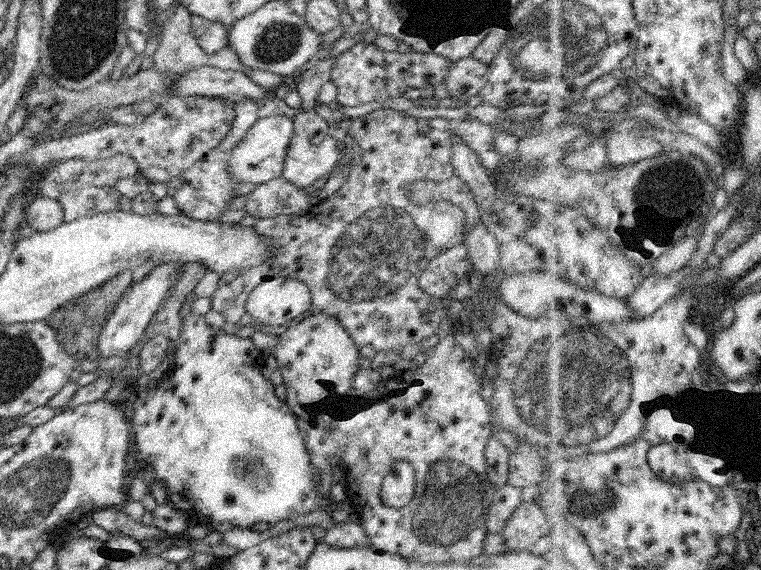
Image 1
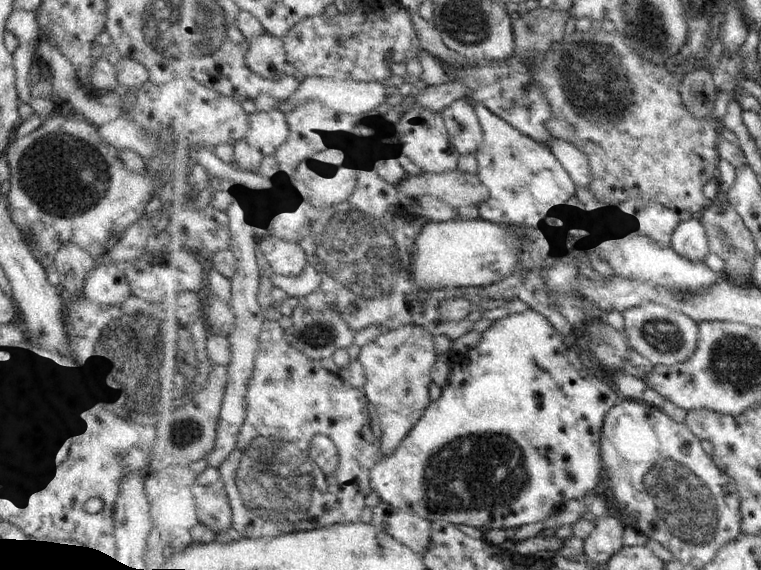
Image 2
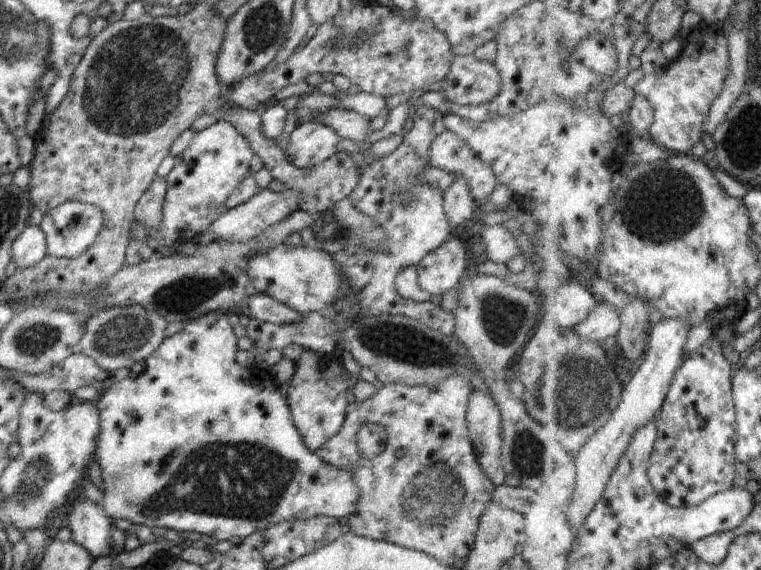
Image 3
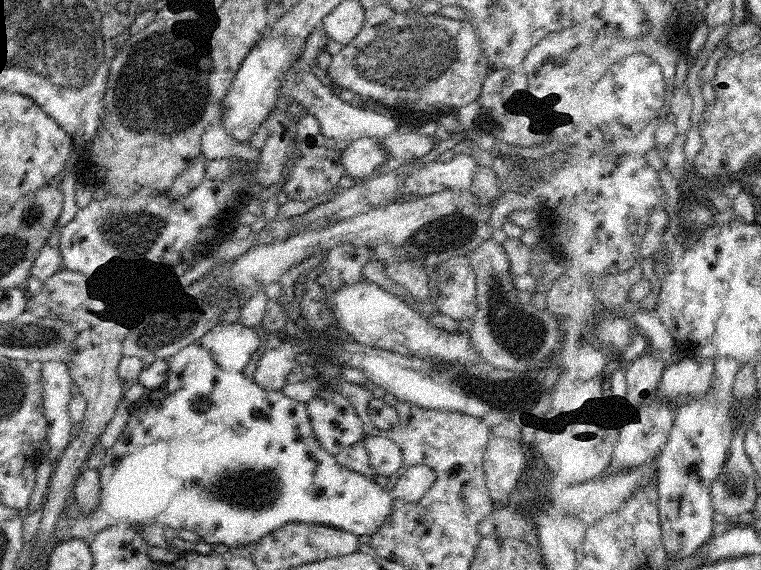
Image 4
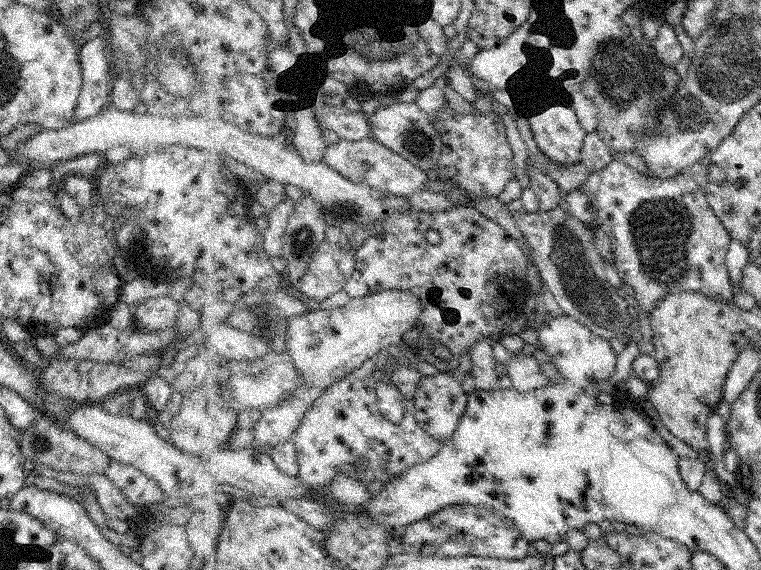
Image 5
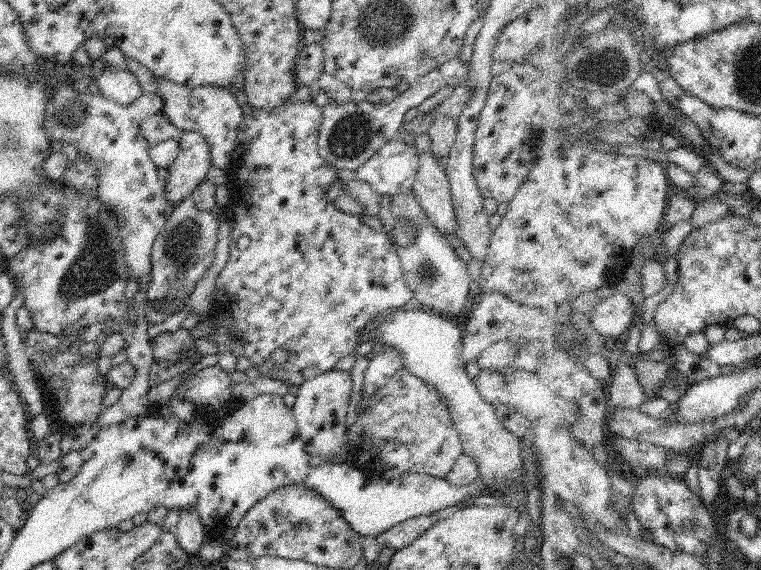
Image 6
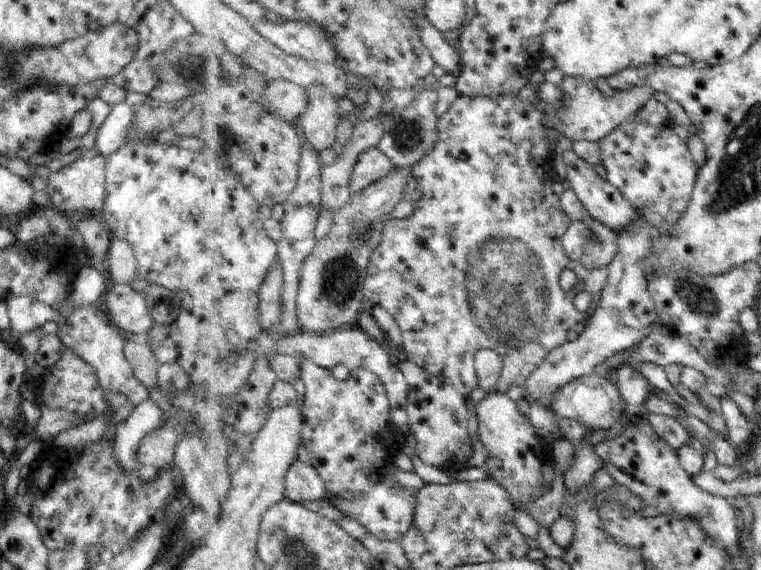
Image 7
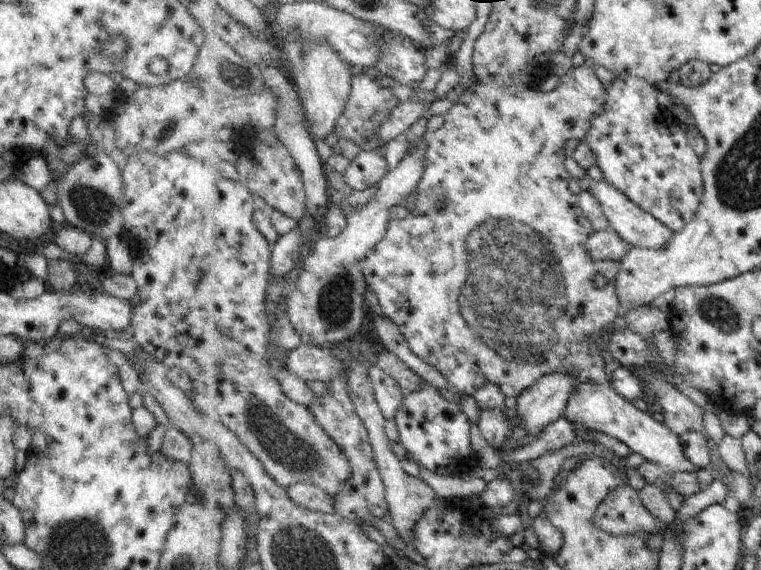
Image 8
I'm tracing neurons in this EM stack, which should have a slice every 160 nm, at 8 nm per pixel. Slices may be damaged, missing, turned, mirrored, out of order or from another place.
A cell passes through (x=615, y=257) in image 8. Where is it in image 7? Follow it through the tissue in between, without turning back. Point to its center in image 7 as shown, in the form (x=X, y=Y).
(x=592, y=244)

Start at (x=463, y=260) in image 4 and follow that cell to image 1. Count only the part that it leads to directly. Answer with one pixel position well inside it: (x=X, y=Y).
(x=439, y=275)

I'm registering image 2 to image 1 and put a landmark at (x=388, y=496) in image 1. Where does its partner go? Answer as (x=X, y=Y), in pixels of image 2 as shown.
(x=336, y=481)

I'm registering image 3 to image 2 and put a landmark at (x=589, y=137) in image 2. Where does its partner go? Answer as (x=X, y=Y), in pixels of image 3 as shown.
(x=141, y=138)

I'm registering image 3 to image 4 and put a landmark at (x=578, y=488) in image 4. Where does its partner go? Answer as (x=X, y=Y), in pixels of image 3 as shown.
(x=568, y=458)

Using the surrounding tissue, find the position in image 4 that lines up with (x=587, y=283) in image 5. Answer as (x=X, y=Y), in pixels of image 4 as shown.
(x=200, y=290)

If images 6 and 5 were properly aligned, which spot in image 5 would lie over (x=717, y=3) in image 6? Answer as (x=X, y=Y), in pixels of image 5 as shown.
(x=43, y=3)

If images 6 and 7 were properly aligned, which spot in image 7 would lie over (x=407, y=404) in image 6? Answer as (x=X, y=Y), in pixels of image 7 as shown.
(x=353, y=404)

